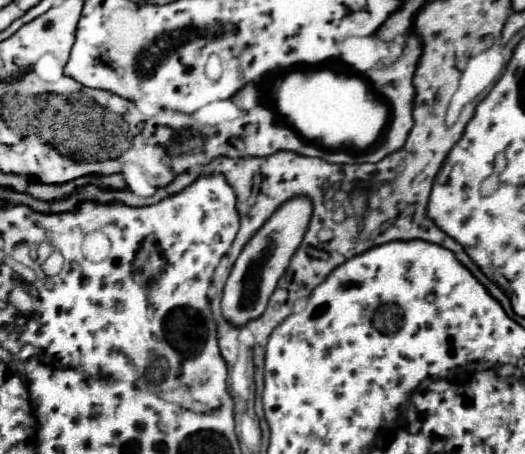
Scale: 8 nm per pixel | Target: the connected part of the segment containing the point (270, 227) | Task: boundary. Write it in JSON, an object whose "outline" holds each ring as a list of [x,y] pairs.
{"outline":[[[306,196],[292,198],[284,202],[272,218],[248,240],[244,246],[242,254],[238,256],[228,282],[224,286],[224,296],[222,296],[222,316],[230,320],[230,324],[238,324],[238,328],[246,326],[250,320],[256,320],[264,314],[268,298],[276,290],[276,284],[284,270],[288,268],[288,262],[296,248],[300,246],[304,232],[308,228],[312,216],[312,202]]]}

